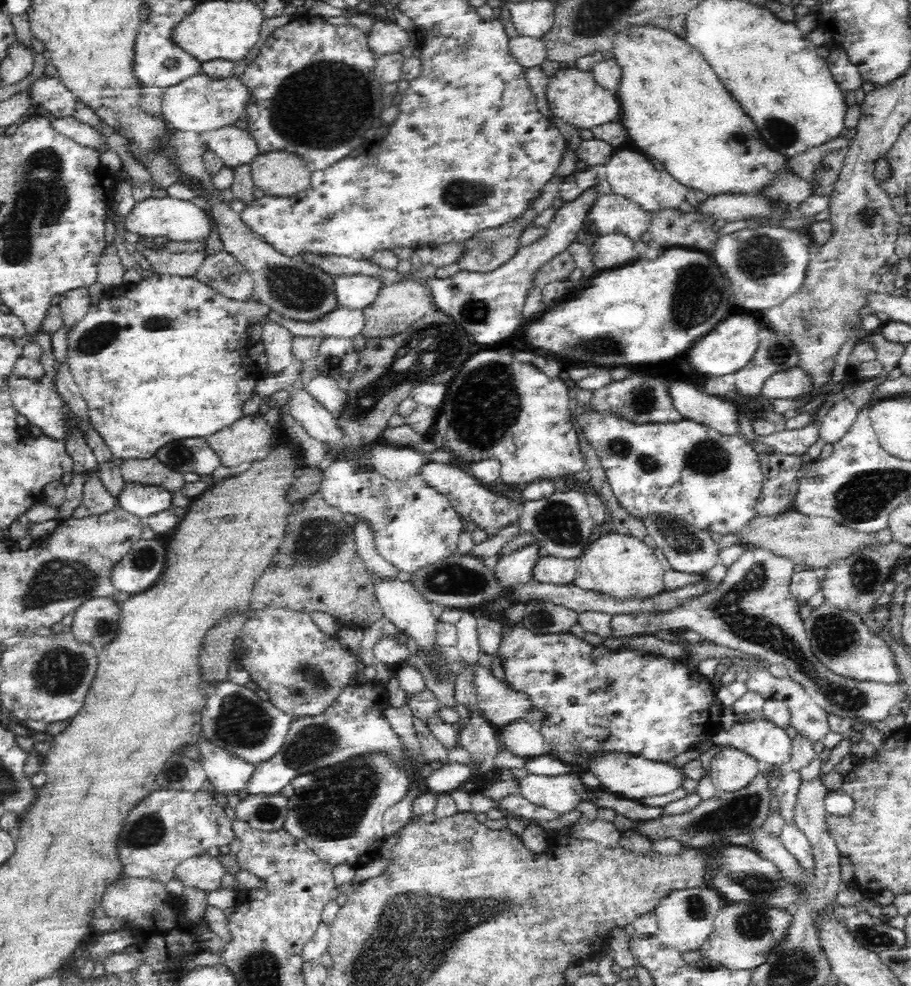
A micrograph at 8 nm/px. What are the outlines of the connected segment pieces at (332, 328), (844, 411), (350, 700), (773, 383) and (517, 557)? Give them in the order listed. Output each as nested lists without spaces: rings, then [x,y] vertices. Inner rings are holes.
[[[338,305],[326,317],[319,321],[300,322],[282,317],[280,313],[270,310],[263,320],[273,320],[285,326],[294,336],[312,336],[320,338],[355,339],[365,325],[363,310],[354,310],[348,306]]]
[[[849,399],[835,403],[822,420],[819,438],[825,444],[836,444],[848,434],[858,418],[859,410]]]
[[[374,681],[366,685],[354,683],[339,694],[339,697],[322,714],[294,718],[284,746],[270,759],[255,765],[252,776],[246,782],[250,795],[280,793],[296,775],[308,770],[332,766],[368,752],[386,750],[396,761],[404,752],[401,738],[394,734],[390,723],[384,719],[383,710],[389,698],[386,688]]]
[[[799,366],[776,370],[764,380],[761,395],[766,399],[802,399],[810,392],[808,374]]]
[[[540,542],[526,544],[511,554],[504,555],[497,560],[494,566],[498,580],[503,586],[514,586],[520,582],[530,582],[533,579],[533,570],[536,561],[540,558]]]

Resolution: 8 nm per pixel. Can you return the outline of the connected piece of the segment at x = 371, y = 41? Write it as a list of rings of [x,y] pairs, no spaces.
[[[376,17],[374,25],[366,35],[366,43],[376,56],[401,52],[409,43],[410,36],[396,22],[383,22]]]

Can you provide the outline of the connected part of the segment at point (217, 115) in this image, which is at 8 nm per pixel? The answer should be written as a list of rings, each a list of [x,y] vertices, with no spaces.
[[[197,71],[190,74],[182,82],[168,86],[162,94],[162,114],[160,115],[168,126],[184,132],[199,132],[208,134],[222,126],[230,126],[242,119],[244,106],[250,101],[248,87],[239,77],[234,75],[225,79],[213,79],[206,73]]]

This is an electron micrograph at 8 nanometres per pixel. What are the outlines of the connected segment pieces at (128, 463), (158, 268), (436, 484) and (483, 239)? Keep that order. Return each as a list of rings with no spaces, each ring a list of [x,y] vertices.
[[[157,457],[144,460],[123,460],[119,466],[125,482],[147,483],[150,486],[161,486],[175,495],[183,488],[184,474],[172,470]]]
[[[138,242],[135,243],[135,250],[152,264],[156,273],[177,277],[194,277],[206,258],[204,251],[192,251],[191,254],[170,252],[161,248],[146,248]]]
[[[427,459],[426,463],[421,467],[420,475],[426,480],[428,485],[448,498],[463,520],[475,523],[478,529],[484,530],[489,536],[497,534],[502,528],[505,528],[504,526],[516,524],[518,518],[520,518],[516,501],[487,489],[481,482],[478,482],[470,474],[462,472],[456,466],[438,464],[438,462],[432,462]]]
[[[549,182],[543,188],[542,195],[532,204],[531,208],[520,214],[518,218],[514,218],[513,221],[507,222],[502,226],[477,232],[472,238],[466,239],[464,242],[464,252],[457,261],[461,270],[485,273],[504,266],[521,247],[518,240],[520,240],[522,232],[532,224],[532,220],[540,216],[546,209],[552,207],[552,202],[559,195],[560,189],[561,187],[558,182]]]

